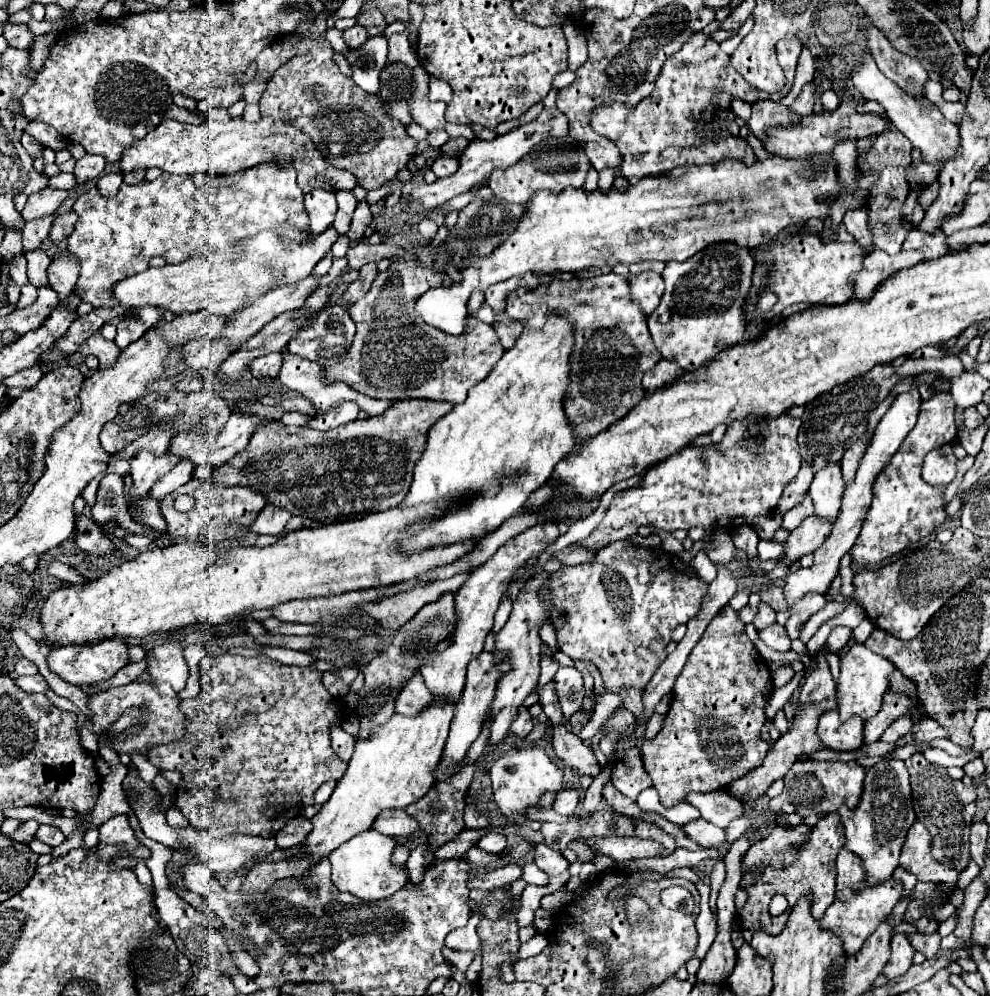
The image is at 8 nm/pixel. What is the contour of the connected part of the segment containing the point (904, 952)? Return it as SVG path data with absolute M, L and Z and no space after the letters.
M897 933L891 937L891 959L889 963L883 967L883 975L887 979L895 979L907 973L907 969L911 967L911 959L913 959L913 949L911 943L907 941L907 937L903 933Z

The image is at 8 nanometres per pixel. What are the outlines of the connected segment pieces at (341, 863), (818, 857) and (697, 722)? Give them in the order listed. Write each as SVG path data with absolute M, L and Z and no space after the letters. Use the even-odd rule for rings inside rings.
M373 829L355 835L353 839L341 843L331 855L331 881L337 889L343 889L363 901L377 901L383 897L391 897L395 891L403 889L409 883L409 871L405 865L393 863L393 851L397 847L397 839L377 833Z
M829 813L823 819L819 819L819 823L811 829L809 841L803 845L803 849L799 851L797 859L791 865L787 865L783 869L767 867L763 871L759 871L759 875L743 873L739 887L747 893L747 903L743 905L741 911L735 913L735 921L739 923L739 927L749 929L749 931L765 931L769 935L779 935L785 929L785 923L787 923L791 909L805 895L811 895L811 899L813 899L811 901L811 915L815 919L821 919L825 909L833 903L833 897L835 897L835 875L837 875L835 857L837 857L839 849L843 847L843 843L845 843L845 833L843 833L839 813ZM777 893L785 895L789 907L779 917L771 917L767 907L769 907L771 897Z
M729 605L723 607L707 625L701 641L695 645L687 659L687 665L677 677L673 689L673 703L669 713L665 715L659 733L641 745L645 769L653 779L653 785L659 791L661 803L665 807L681 803L683 793L689 791L707 793L723 789L731 781L747 775L763 763L769 751L769 743L761 737L761 729L767 721L763 705L767 703L771 693L771 671L765 659L759 655L757 647L745 635L745 623L739 619L735 609L731 609Z

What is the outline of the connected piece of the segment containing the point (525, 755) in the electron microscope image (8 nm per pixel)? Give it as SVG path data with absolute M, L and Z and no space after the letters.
M511 749L503 753L491 767L491 781L495 803L501 815L523 815L529 807L537 807L545 793L559 793L563 789L563 771L547 757L543 749Z

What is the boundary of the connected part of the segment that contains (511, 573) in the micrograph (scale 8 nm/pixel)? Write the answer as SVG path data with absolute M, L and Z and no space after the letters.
M543 523L543 525L535 525L523 533L519 533L517 537L509 539L505 545L501 545L497 549L497 553L483 563L481 567L473 569L469 581L457 591L457 629L453 633L453 643L451 647L447 647L441 653L435 655L423 655L427 659L427 665L421 667L421 675L425 679L425 685L429 687L429 691L439 697L449 701L451 705L457 705L465 687L465 673L467 673L467 665L471 659L475 659L483 647L485 647L485 639L493 627L493 615L497 611L497 605L503 597L503 593L507 591L507 585L513 581L513 577L517 575L519 567L525 565L531 557L539 557L549 545L553 545L559 537L559 529L555 523Z

